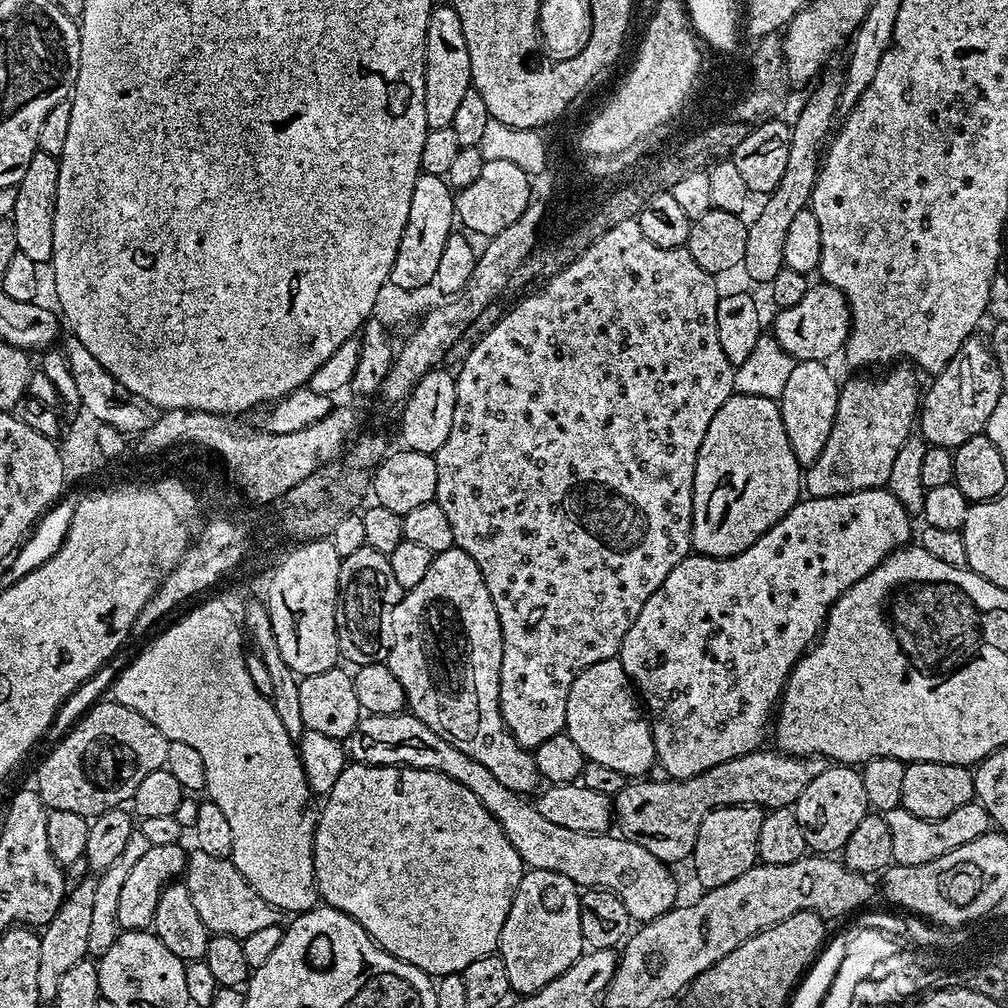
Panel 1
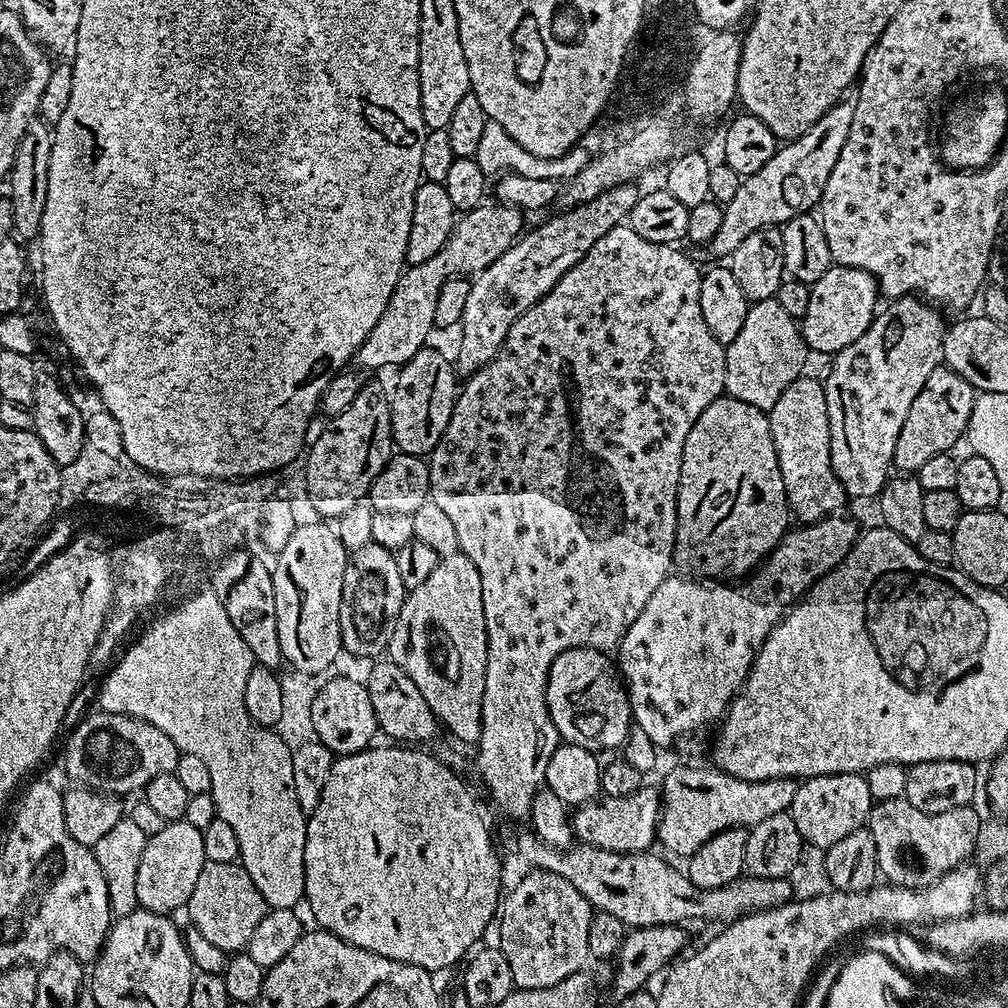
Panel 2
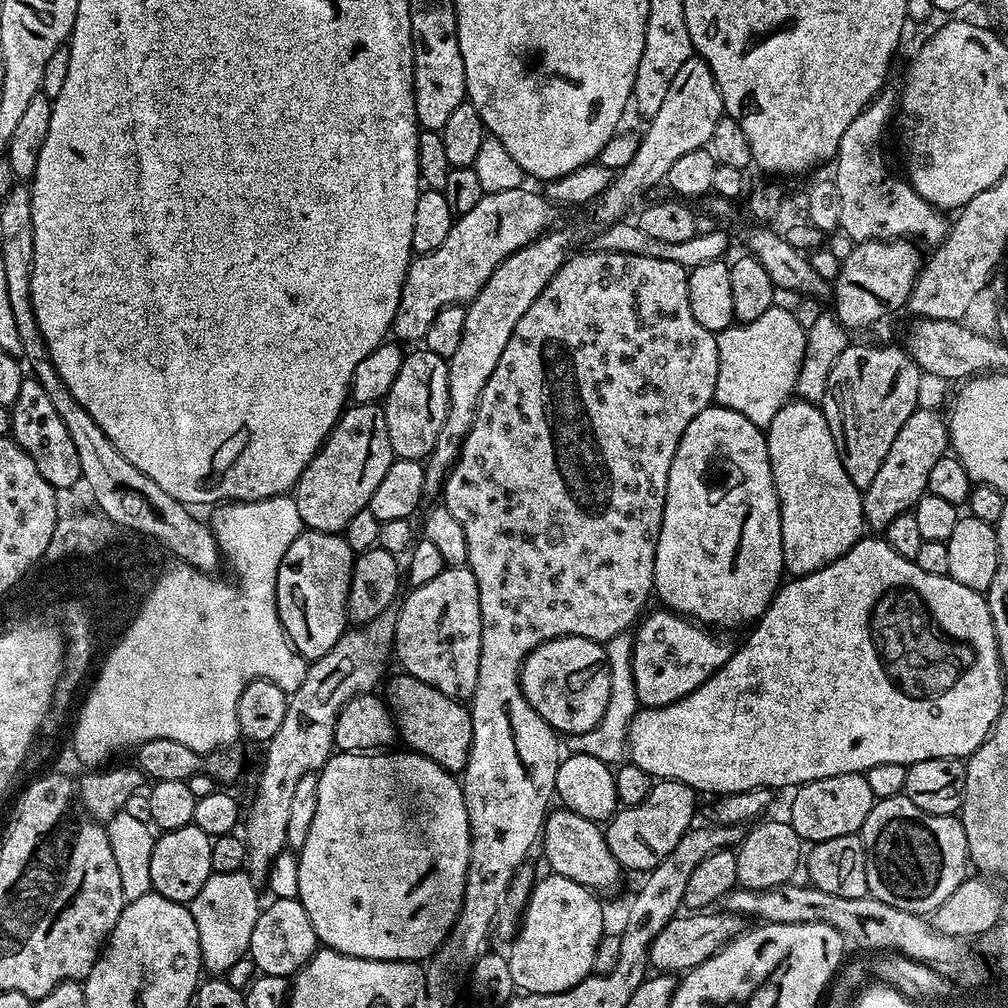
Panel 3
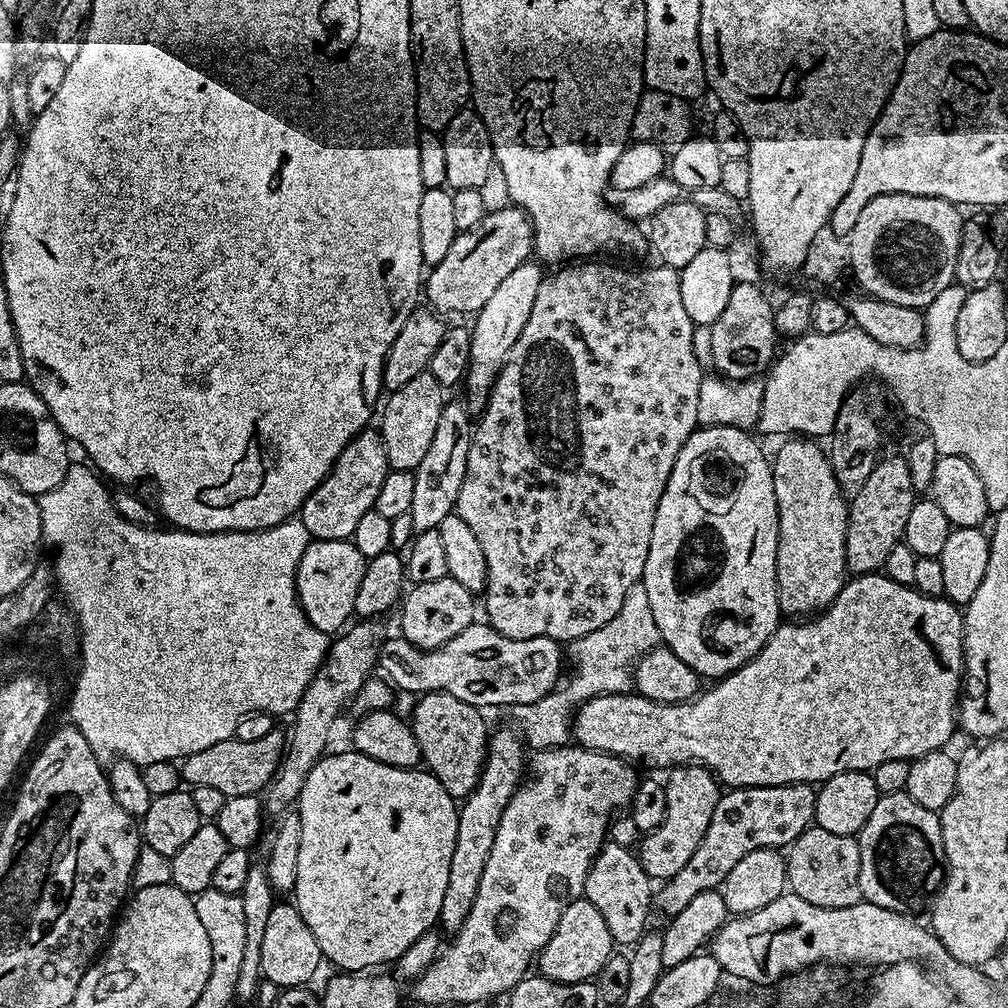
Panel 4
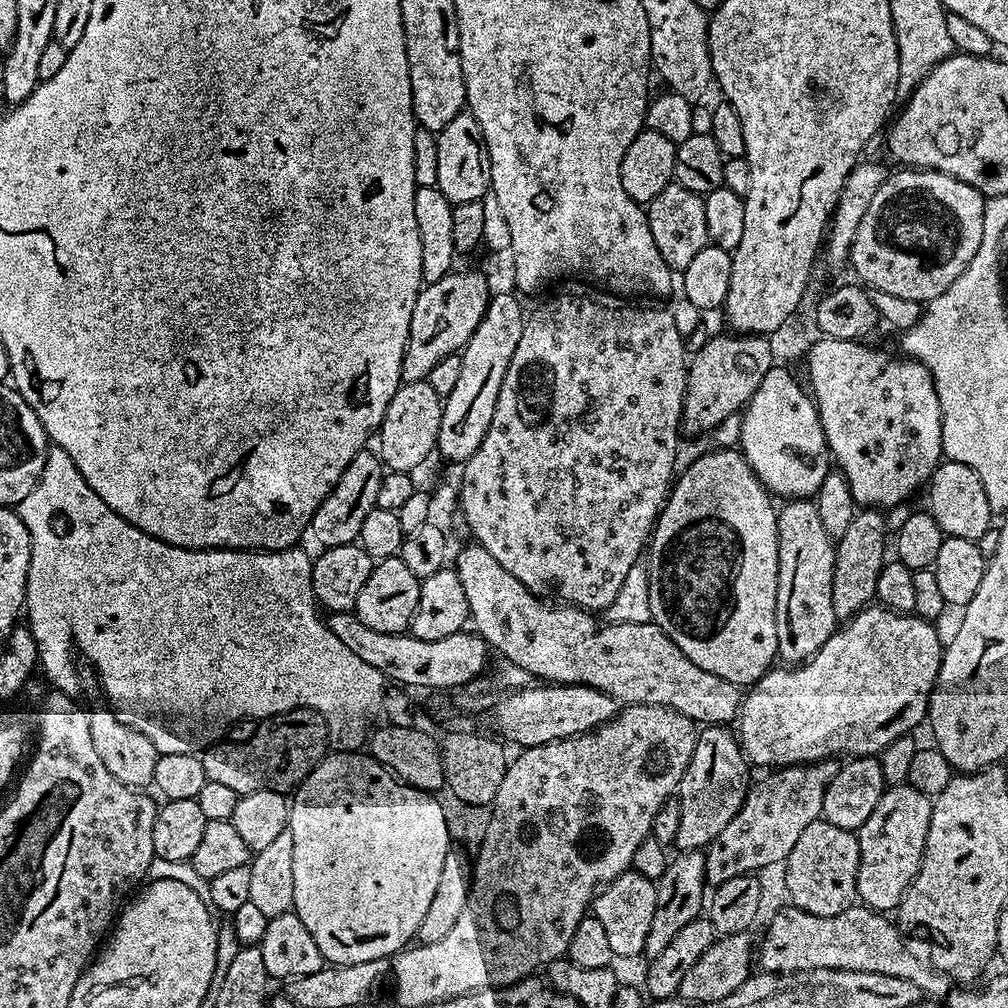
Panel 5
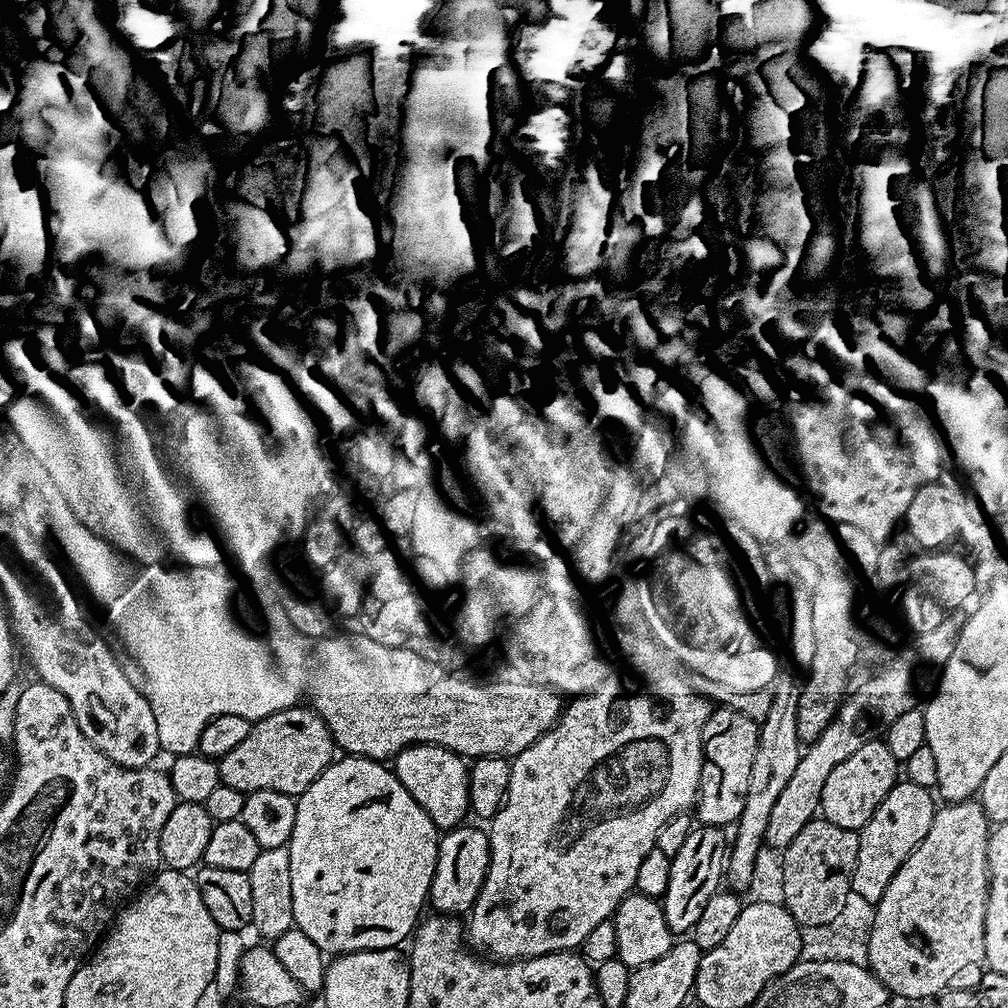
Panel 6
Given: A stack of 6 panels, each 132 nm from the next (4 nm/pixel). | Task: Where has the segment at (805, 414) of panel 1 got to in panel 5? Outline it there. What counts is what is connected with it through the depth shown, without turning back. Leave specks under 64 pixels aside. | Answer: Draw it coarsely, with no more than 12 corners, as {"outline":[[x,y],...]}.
{"outline":[[815,503],[779,509],[777,657],[835,634],[836,546]]}

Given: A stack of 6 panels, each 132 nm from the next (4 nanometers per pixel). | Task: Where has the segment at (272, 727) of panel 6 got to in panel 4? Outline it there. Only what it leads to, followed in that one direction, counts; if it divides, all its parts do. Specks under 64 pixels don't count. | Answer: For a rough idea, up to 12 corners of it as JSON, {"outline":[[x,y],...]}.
{"outline":[[273,730],[214,742],[179,761],[188,786],[230,796],[267,789],[286,755]]}

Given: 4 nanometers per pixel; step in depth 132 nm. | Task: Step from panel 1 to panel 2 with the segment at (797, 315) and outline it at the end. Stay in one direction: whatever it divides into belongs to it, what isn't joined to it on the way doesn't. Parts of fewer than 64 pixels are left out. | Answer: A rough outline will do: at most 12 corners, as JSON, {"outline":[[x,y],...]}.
{"outline":[[833,267],[811,289],[806,336],[834,353],[865,339],[882,295]]}

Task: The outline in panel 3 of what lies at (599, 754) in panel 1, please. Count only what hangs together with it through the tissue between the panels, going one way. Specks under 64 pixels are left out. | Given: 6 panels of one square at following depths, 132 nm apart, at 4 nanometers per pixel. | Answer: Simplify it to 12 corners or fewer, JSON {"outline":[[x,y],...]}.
{"outline":[[560,636],[529,652],[520,692],[557,733],[599,726],[603,643]]}

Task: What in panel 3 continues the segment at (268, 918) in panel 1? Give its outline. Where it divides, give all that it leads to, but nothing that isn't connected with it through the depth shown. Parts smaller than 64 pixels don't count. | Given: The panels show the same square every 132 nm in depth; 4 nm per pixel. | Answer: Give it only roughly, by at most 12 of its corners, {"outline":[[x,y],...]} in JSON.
{"outline":[[247,871],[212,876],[190,905],[200,963],[248,956],[262,901]]}

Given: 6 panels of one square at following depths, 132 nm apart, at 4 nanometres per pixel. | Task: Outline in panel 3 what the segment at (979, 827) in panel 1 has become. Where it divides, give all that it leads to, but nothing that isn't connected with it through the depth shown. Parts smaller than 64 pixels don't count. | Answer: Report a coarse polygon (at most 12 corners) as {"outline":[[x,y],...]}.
{"outline":[[876,800],[868,896],[927,917],[970,872],[956,816]]}

